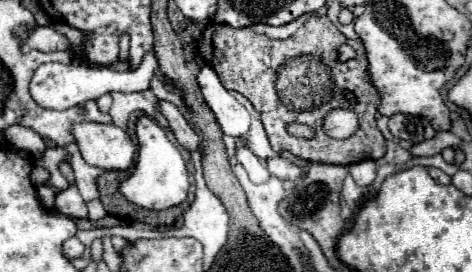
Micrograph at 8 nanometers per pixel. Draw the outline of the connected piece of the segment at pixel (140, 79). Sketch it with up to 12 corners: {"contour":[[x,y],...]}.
{"contour":[[154,52],[134,72],[42,64],[36,104],[66,110],[106,92],[142,92],[158,74]]}

